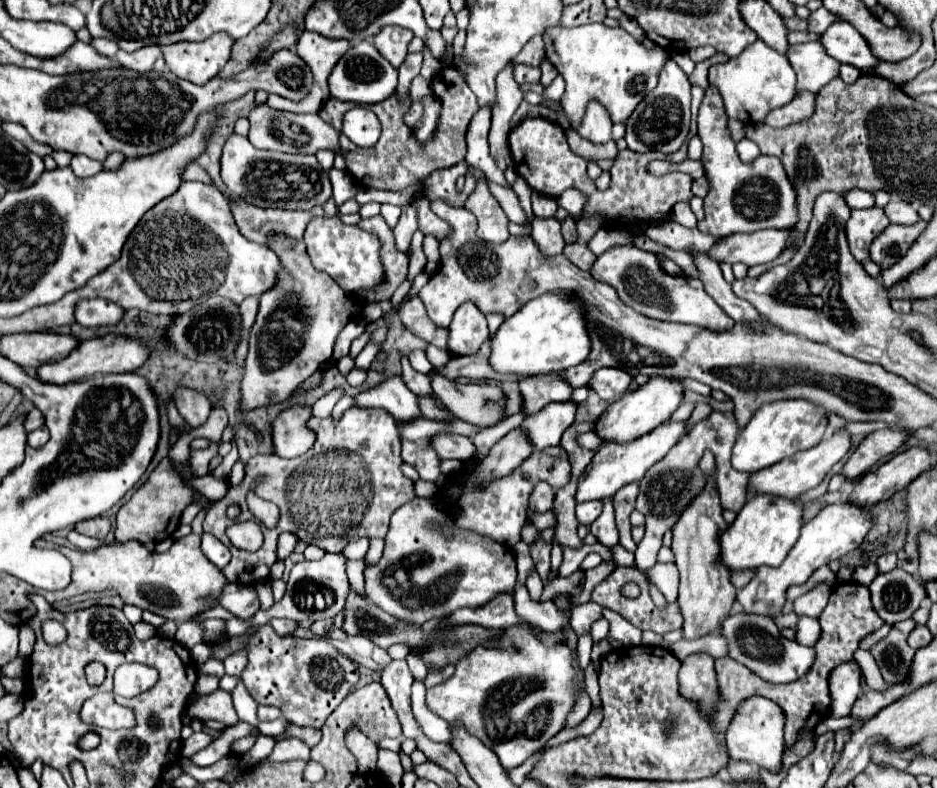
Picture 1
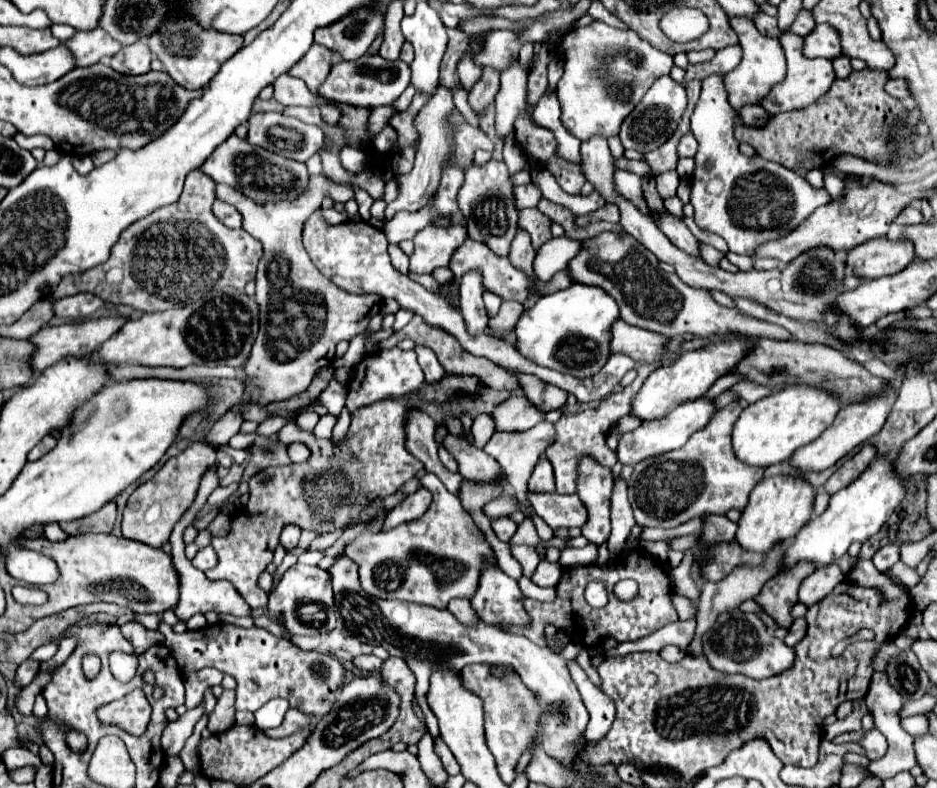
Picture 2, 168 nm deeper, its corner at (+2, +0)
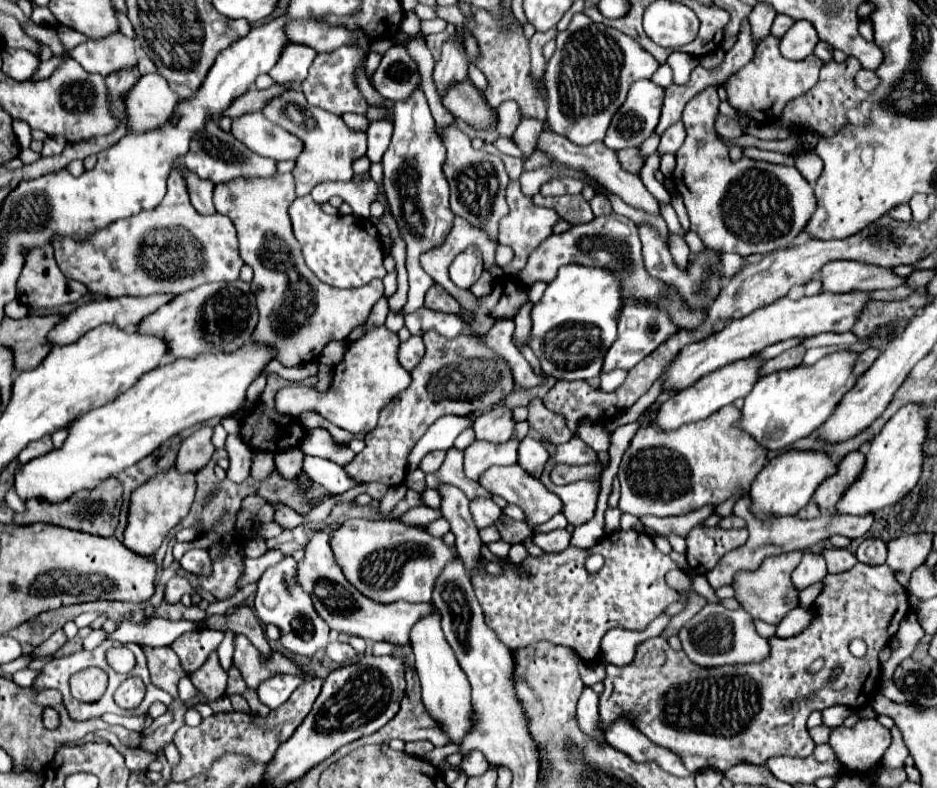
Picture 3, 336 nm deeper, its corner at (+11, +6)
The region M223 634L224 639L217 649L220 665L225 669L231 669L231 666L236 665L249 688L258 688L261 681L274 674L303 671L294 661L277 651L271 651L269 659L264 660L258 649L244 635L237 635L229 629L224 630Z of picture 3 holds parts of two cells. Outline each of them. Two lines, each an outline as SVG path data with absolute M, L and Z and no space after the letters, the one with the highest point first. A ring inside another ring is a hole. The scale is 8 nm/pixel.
M224 630L224 639L218 646L217 653L220 659L220 665L225 669L231 669L233 666L233 655L235 652L235 638L236 635L232 630Z
M236 635L233 665L239 668L246 685L253 689L258 688L261 681L267 680L274 674L303 671L294 661L277 651L271 651L269 659L264 660L259 655L258 649L244 635Z

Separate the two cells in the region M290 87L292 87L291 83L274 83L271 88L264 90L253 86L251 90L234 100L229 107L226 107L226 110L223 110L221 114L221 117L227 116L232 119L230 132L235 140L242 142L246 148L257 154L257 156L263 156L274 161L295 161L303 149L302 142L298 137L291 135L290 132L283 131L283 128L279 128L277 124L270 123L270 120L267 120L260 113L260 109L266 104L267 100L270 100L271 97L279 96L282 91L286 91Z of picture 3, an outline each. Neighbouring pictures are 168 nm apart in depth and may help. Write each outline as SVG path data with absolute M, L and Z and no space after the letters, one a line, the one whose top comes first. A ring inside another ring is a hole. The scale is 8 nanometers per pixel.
M274 83L271 88L260 90L259 88L252 87L251 90L244 93L237 100L234 100L226 110L223 110L221 117L227 116L231 119L238 118L249 112L257 112L262 109L267 100L271 97L279 96L282 91L292 87L292 84L276 84Z
M260 111L233 118L230 132L257 156L274 161L295 161L303 149L298 137L270 123Z

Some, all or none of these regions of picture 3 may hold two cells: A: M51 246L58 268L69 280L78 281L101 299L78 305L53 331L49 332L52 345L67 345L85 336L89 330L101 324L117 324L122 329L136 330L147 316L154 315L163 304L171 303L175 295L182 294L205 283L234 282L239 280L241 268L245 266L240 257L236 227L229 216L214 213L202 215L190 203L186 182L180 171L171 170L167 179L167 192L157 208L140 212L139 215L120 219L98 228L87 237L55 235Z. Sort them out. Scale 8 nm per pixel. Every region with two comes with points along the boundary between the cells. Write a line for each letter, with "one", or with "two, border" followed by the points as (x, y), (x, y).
A: two, border (175, 294), (173, 292), (163, 292), (140, 296), (103, 296), (101, 298)

